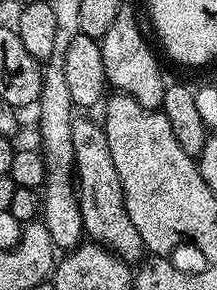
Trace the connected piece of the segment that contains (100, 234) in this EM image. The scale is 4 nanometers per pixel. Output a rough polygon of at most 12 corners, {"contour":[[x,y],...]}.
{"contour":[[75,121],[80,216],[126,263],[144,247],[128,217],[105,129]]}

